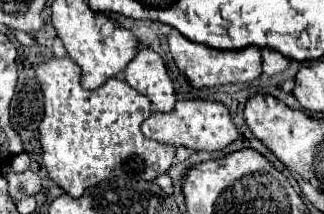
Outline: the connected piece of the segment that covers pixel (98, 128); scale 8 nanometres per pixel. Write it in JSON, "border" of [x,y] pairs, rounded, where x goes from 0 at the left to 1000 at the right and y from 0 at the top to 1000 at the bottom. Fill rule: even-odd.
{"border":[[[216,262],[136,280],[111,318],[111,383],[136,449],[136,551],[117,589],[117,617],[130,673],[130,748],[148,794],[148,822],[185,879],[198,879],[204,907],[241,925],[272,869],[290,869],[327,832],[389,822],[420,841],[475,841],[494,813],[506,813],[531,776],[543,692],[500,682],[500,664],[475,664],[438,626],[432,579],[444,551],[469,533],[463,467],[370,364],[333,364],[296,421],[259,421],[241,364],[247,364],[247,308]]]}

